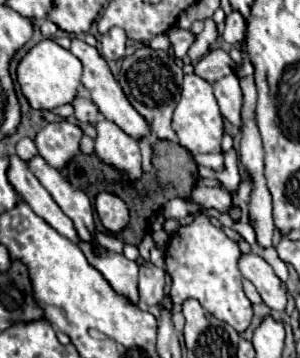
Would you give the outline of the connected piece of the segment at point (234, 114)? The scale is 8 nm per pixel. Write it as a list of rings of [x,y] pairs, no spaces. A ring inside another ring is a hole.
[[[229,74],[213,84],[217,104],[221,108],[221,114],[225,120],[229,120],[233,126],[241,126],[241,86],[237,82],[235,74]]]

